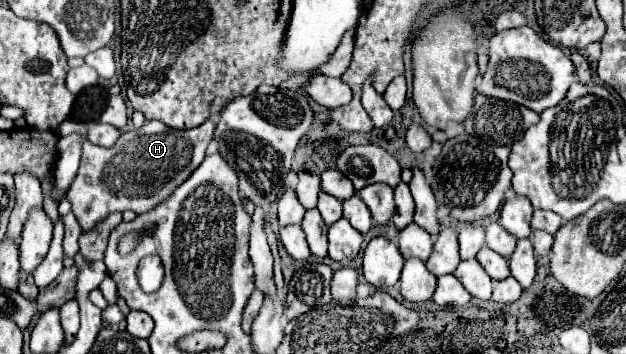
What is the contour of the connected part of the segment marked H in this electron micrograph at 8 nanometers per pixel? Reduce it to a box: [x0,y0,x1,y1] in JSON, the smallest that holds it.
[66,119,216,233]

